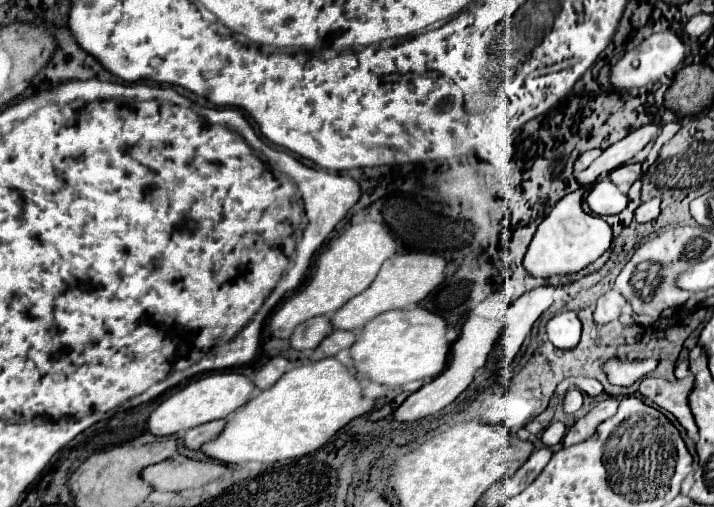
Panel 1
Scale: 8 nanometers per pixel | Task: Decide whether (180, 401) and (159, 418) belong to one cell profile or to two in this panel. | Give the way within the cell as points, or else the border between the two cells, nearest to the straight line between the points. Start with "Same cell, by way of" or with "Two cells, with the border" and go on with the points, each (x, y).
Same cell, by way of (168, 409)

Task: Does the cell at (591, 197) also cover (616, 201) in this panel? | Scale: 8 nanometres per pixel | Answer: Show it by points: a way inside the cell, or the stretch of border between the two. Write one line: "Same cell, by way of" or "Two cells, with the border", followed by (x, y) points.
Same cell, by way of (603, 200)

